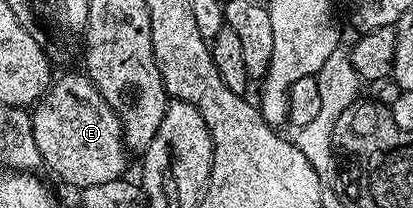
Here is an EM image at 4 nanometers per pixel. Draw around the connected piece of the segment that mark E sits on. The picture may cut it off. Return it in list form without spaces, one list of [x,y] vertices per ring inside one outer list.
[[[87,73],[64,74],[31,107],[34,144],[38,144],[41,163],[49,166],[68,186],[83,188],[124,178],[129,151],[124,144],[120,118],[106,104]]]

